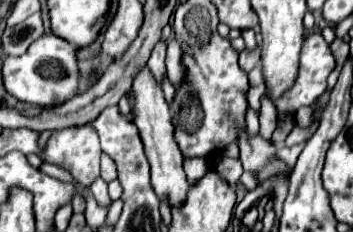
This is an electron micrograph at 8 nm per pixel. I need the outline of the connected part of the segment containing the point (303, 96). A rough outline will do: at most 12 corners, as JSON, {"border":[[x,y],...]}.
{"border":[[320,33],[304,37],[298,77],[272,101],[294,115],[326,91],[336,61]]}

